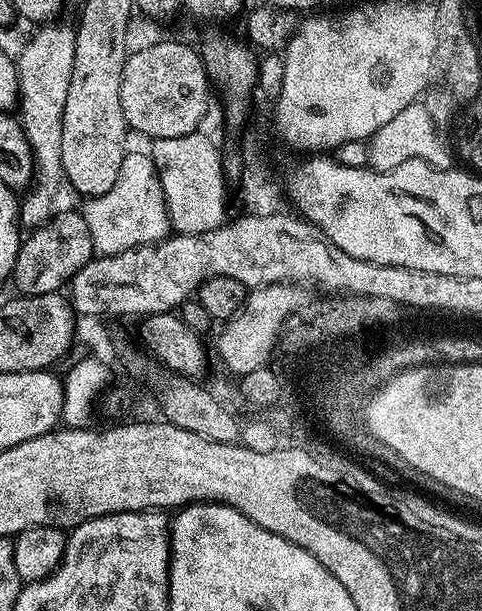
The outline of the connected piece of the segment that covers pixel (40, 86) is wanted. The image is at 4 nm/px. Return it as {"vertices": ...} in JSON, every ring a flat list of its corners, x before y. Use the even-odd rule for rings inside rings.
{"vertices":[[43,24,27,42,27,47,17,54,17,69,19,71,19,101,17,114,23,124,23,131,29,140,31,155,35,161,35,176,31,180,29,189,22,195,19,202,19,221,24,227,38,228,48,222,56,213,55,197,59,189,64,189,63,165,61,164,61,128,63,127,63,113,65,112,65,96,69,96,69,80,73,76,73,58,75,56,76,27,55,26]]}

